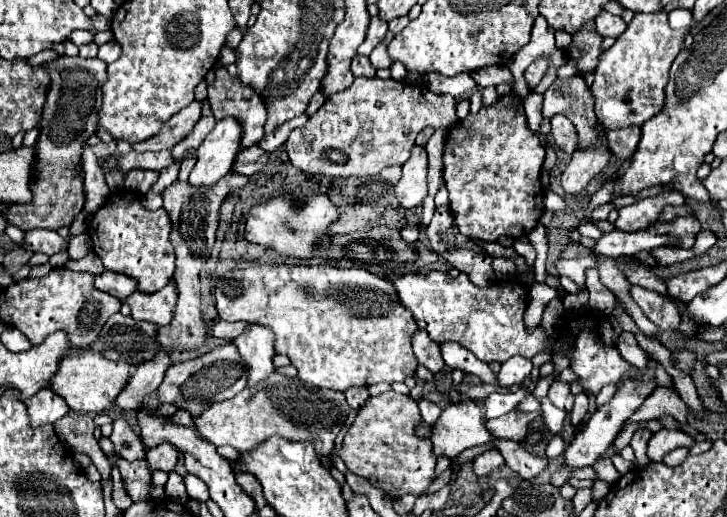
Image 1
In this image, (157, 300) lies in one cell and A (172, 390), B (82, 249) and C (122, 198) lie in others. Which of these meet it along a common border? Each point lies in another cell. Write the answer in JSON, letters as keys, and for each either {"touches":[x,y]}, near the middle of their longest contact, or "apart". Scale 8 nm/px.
{"A":"apart","B":"apart","C":{"touches":[155,291]}}

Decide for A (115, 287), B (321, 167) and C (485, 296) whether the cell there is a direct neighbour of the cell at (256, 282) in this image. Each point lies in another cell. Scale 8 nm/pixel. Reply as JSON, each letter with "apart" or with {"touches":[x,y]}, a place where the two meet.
{"A":"apart","B":"apart","C":{"touches":[403,305]}}

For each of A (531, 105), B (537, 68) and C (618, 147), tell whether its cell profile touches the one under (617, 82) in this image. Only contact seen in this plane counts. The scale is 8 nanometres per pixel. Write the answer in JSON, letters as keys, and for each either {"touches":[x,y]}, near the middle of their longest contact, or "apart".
{"A":"apart","B":"apart","C":{"touches":[623,127]}}

